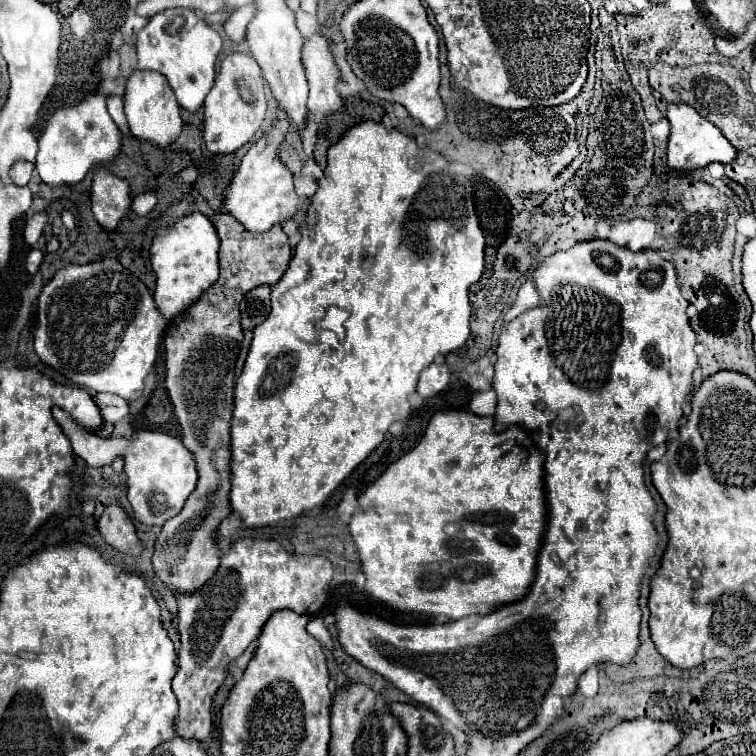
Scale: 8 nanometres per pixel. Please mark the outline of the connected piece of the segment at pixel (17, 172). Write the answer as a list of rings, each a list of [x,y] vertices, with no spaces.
[[[17,162],[11,170],[11,178],[17,186],[27,186],[31,174],[33,174],[33,164],[31,162]]]

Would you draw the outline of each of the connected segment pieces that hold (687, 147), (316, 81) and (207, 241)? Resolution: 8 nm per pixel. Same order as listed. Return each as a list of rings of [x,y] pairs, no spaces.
[[[669,104],[667,118],[671,122],[669,146],[667,146],[667,164],[675,170],[695,170],[705,168],[711,162],[729,164],[735,160],[737,150],[727,142],[727,138],[717,130],[707,118],[703,118],[697,110],[687,104]]]
[[[313,34],[303,46],[303,64],[309,78],[309,116],[307,124],[325,120],[343,106],[335,86],[339,84],[339,66],[329,48],[329,40]]]
[[[183,216],[169,228],[159,228],[151,244],[151,266],[157,274],[155,302],[167,320],[181,314],[219,276],[219,238],[207,216]]]

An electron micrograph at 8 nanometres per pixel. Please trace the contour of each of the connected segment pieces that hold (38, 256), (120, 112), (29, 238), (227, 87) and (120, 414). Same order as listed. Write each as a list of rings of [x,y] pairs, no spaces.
[[[31,250],[27,254],[27,260],[25,260],[25,270],[33,276],[39,272],[39,266],[41,266],[41,260],[43,260],[43,254],[39,250]]]
[[[111,96],[107,98],[107,109],[114,122],[118,125],[123,135],[131,138],[126,116],[124,114],[123,99],[120,96]]]
[[[37,212],[25,224],[25,242],[29,246],[33,246],[41,238],[41,234],[45,232],[45,228],[47,228],[47,212]]]
[[[241,52],[227,54],[225,60],[221,62],[221,72],[215,78],[215,84],[203,104],[205,110],[203,140],[207,150],[213,154],[227,156],[243,148],[247,142],[251,142],[251,138],[255,136],[265,118],[265,106],[267,100],[265,100],[263,76],[255,58]]]
[[[95,394],[93,400],[99,406],[101,416],[107,422],[115,424],[115,422],[119,422],[121,418],[125,418],[129,414],[129,402],[125,402],[119,396],[113,396],[113,394]]]

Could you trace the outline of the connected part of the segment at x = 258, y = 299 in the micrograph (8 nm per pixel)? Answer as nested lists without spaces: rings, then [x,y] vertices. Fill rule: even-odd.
[[[259,286],[253,288],[249,294],[245,294],[245,298],[241,300],[241,320],[243,320],[243,328],[253,330],[255,326],[259,326],[261,322],[267,320],[269,312],[271,312],[271,304],[269,304],[269,286]]]

